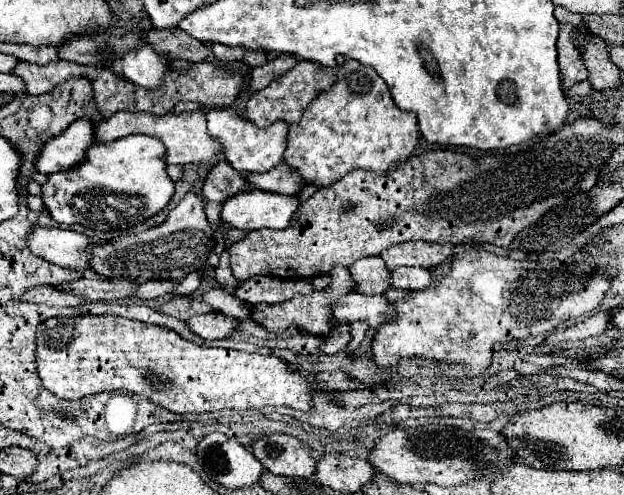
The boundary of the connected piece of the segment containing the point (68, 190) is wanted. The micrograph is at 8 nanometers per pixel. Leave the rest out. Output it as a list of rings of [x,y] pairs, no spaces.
[[[129,135],[125,139],[117,139],[117,143],[95,143],[87,151],[85,161],[69,171],[49,175],[49,181],[43,185],[43,203],[59,225],[77,223],[95,231],[127,231],[163,211],[169,205],[173,193],[175,181],[171,181],[171,177],[167,175],[163,143],[149,135]]]

